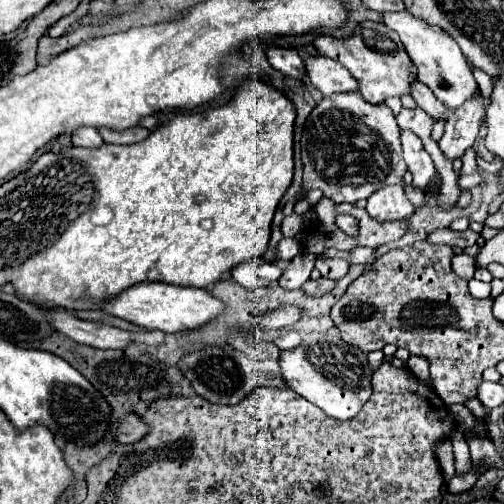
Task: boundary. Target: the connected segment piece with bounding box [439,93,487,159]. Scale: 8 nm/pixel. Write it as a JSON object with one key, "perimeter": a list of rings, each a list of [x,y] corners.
{"perimeter":[[[477,93],[477,97],[471,97],[465,105],[449,113],[445,133],[439,141],[439,147],[449,159],[461,157],[465,149],[475,143],[479,127],[485,119],[485,107],[485,97]]]}

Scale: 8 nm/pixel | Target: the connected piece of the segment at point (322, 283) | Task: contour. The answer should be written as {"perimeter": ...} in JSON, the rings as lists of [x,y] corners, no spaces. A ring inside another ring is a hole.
{"perimeter":[[[321,277],[321,279],[317,279],[317,281],[309,279],[301,289],[303,289],[307,295],[311,295],[311,297],[321,297],[321,295],[329,293],[333,287],[335,287],[335,281],[333,281],[333,279]]]}

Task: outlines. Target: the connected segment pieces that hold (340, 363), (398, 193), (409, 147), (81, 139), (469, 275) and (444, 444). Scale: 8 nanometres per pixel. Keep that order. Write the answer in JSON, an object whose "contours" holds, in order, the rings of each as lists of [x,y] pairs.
{"contours":[[[[333,327],[319,341],[281,351],[279,367],[289,389],[323,409],[329,417],[351,419],[371,395],[371,369],[365,367],[361,359],[367,359],[367,355],[361,349],[341,341],[339,331]]],[[[381,187],[367,199],[367,213],[377,221],[397,221],[413,215],[415,207],[403,189]]],[[[401,131],[401,143],[403,143],[403,158],[412,172],[413,183],[417,187],[427,187],[427,183],[435,175],[435,165],[429,157],[429,153],[423,149],[421,139],[413,131]]],[[[77,129],[77,133],[71,135],[71,141],[73,145],[79,145],[79,147],[101,147],[103,145],[103,139],[97,129]]],[[[457,253],[457,255],[453,255],[453,261],[451,261],[451,265],[453,265],[453,271],[459,275],[459,277],[463,277],[463,279],[473,279],[473,273],[475,273],[475,261],[473,261],[473,257],[469,257],[469,255],[465,255],[465,253]]],[[[445,440],[439,442],[436,451],[439,462],[441,463],[442,471],[444,473],[444,479],[447,481],[447,483],[449,483],[456,472],[454,466],[453,449],[450,441]]]]}

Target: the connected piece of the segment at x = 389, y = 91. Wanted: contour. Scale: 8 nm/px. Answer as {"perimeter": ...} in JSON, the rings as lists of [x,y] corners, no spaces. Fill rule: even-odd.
{"perimeter":[[[363,21],[357,25],[355,35],[351,35],[347,39],[335,39],[329,35],[319,35],[313,39],[313,45],[321,55],[333,57],[349,69],[349,73],[359,83],[359,93],[369,103],[383,103],[383,99],[387,99],[391,95],[399,97],[401,93],[407,93],[411,81],[415,81],[415,77],[417,77],[417,71],[411,65],[397,33],[393,33],[383,23]]]}

